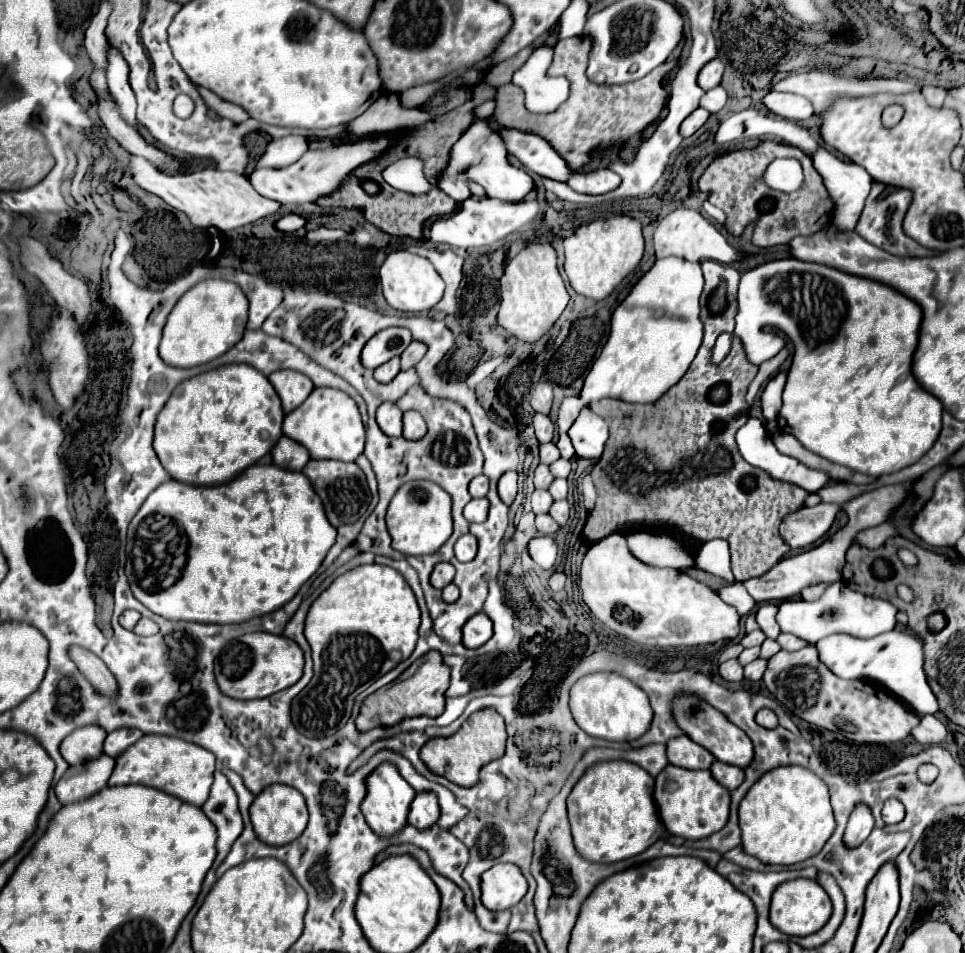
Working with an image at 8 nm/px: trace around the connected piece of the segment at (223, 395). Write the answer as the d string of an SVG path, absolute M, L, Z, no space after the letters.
M224 365L184 381L160 411L154 431L154 451L174 481L186 485L220 485L234 479L246 467L256 465L282 437L284 411L268 377L250 365Z

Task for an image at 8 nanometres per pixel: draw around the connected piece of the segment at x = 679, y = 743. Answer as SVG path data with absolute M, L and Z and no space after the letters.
M682 735L676 739L670 739L666 745L668 761L682 769L710 769L716 757L706 751L702 745L694 743L690 737Z

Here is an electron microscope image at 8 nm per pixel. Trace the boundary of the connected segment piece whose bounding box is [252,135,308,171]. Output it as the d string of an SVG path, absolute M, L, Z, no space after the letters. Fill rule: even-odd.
M288 135L288 137L282 137L282 139L274 139L274 141L268 143L266 151L254 163L252 171L266 169L266 167L270 167L270 169L290 167L306 151L308 151L308 145L300 145L300 137L296 137L296 135Z

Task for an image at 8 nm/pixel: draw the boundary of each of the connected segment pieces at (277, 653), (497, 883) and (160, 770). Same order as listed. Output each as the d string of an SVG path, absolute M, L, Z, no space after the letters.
M248 633L228 643L216 657L216 683L224 695L234 699L262 699L292 687L304 669L304 655L296 641L272 633Z
M512 863L494 865L482 873L482 905L490 911L504 911L522 901L528 883L520 867Z
M144 735L140 743L128 747L128 751L120 755L120 759L116 759L116 767L110 777L110 787L146 785L174 795L190 805L202 807L210 795L214 763L216 759L210 751L196 747L184 739L166 735Z

